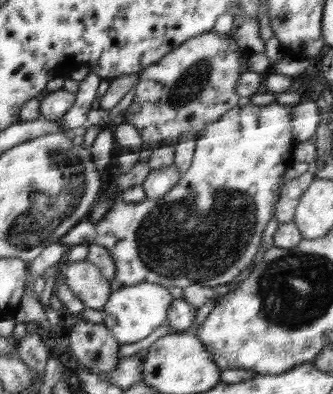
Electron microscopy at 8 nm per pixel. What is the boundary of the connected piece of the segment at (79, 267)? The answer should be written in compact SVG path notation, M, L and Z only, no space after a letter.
M85 259L83 262L65 263L62 269L65 284L73 294L94 309L103 309L108 304L113 290L111 282L95 264Z

